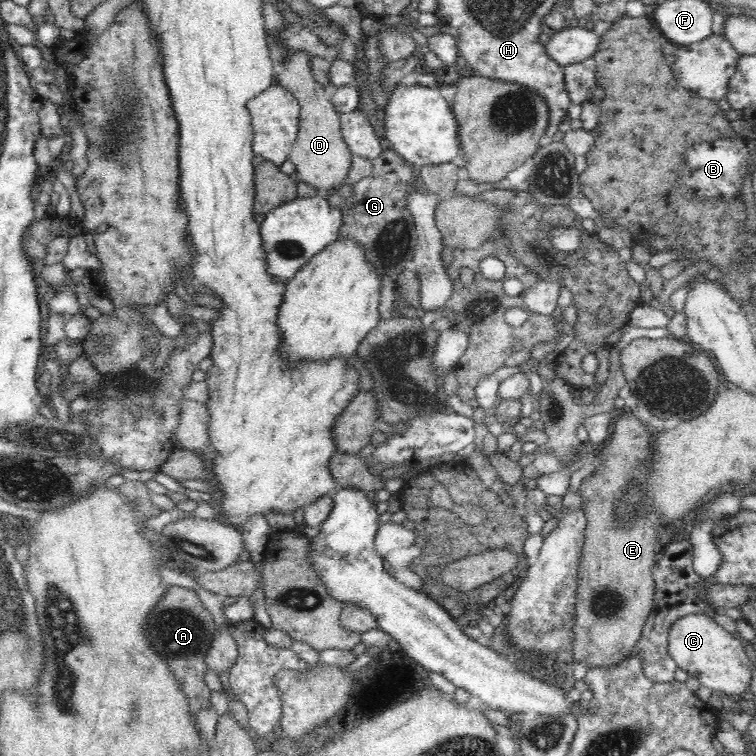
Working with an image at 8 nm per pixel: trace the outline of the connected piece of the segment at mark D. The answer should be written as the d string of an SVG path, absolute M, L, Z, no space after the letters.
M306 51L292 52L277 66L274 82L289 90L300 105L299 131L289 154L290 160L296 165L294 178L327 196L334 192L334 188L347 183L354 156L341 135L341 118L331 101L331 92L312 73L311 57Z

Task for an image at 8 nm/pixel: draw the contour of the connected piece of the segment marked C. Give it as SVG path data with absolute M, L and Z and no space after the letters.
M694 613L676 619L669 630L668 653L680 669L700 681L700 686L720 695L742 696L750 691L753 664L746 655L745 642L718 625L712 615Z

